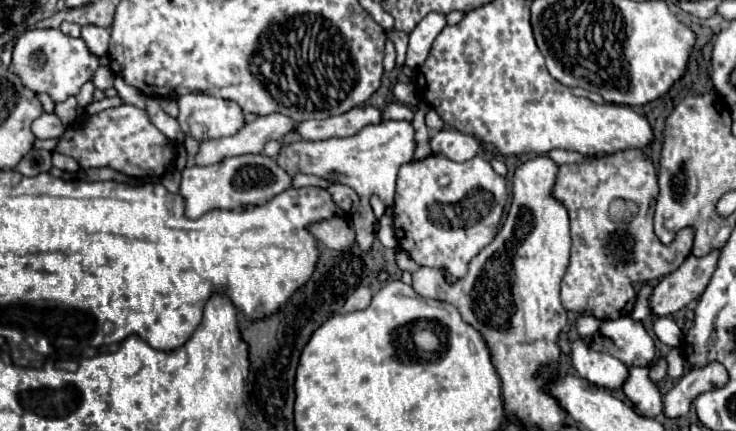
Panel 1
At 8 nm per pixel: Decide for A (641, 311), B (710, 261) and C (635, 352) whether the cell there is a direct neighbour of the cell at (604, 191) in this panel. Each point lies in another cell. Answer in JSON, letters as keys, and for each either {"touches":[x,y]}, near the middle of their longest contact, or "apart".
{"A":{"touches":[635,301]},"B":{"touches":[674,270]},"C":{"touches":[616,318]}}

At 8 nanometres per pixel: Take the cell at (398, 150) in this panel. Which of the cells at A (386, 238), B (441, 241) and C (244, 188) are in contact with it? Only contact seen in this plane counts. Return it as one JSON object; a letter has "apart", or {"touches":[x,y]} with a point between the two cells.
{"A":{"touches":[376,230]},"B":{"touches":[396,179]},"C":{"touches":[281,167]}}

